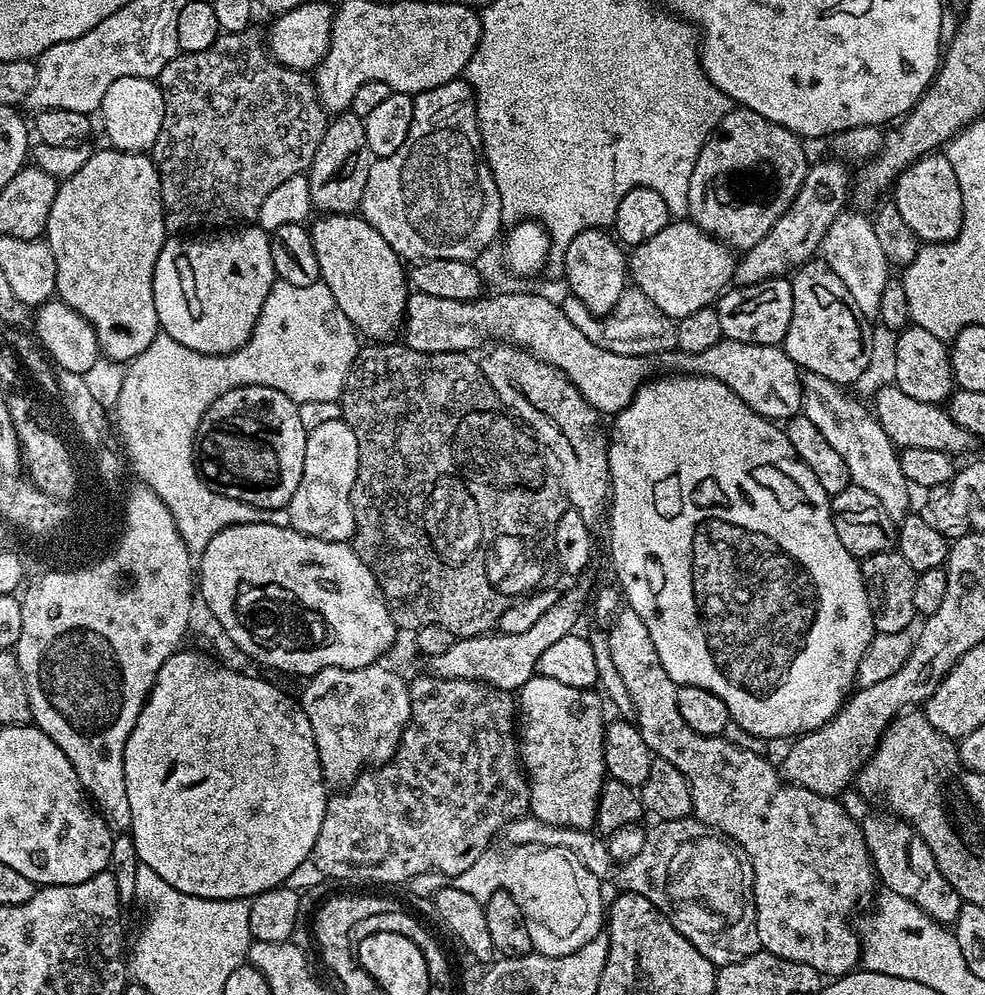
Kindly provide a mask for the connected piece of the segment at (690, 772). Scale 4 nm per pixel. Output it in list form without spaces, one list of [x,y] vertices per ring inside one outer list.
[[[621,607],[618,615],[610,621],[608,632],[608,660],[612,663],[612,668],[616,671],[616,676],[620,679],[620,684],[624,687],[624,692],[628,695],[628,700],[632,703],[632,712],[636,729],[642,734],[642,742],[651,750],[653,757],[670,762],[670,766],[678,766],[690,786],[690,798],[692,799],[692,816],[700,819],[705,824],[705,829],[719,834],[732,841],[746,853],[750,858],[750,866],[754,870],[754,902],[756,903],[756,925],[758,926],[758,942],[761,949],[778,958],[786,958],[790,962],[802,962],[806,966],[814,966],[814,970],[820,972],[824,978],[839,978],[848,975],[860,964],[860,938],[857,929],[852,929],[852,924],[848,919],[852,916],[852,911],[867,898],[873,895],[872,887],[877,887],[878,877],[876,869],[872,866],[872,859],[866,846],[863,827],[855,820],[846,809],[839,803],[839,799],[823,796],[812,790],[800,788],[798,785],[784,779],[783,775],[764,757],[760,752],[751,752],[748,748],[740,748],[736,744],[730,743],[724,736],[703,736],[698,734],[698,730],[690,730],[686,722],[682,719],[682,714],[678,714],[678,685],[666,674],[661,660],[658,658],[658,650],[654,650],[654,642],[650,642],[650,630],[646,630],[646,622],[638,618],[638,614],[630,607]]]

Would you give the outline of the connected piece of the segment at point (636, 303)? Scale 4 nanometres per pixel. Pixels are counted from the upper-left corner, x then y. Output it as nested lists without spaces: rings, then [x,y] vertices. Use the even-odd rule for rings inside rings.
[[[625,287],[624,293],[618,298],[616,309],[608,316],[594,315],[590,310],[586,310],[586,306],[582,306],[582,302],[578,302],[574,295],[568,294],[565,297],[565,300],[559,301],[559,305],[566,318],[570,318],[570,322],[574,322],[574,326],[578,326],[578,330],[582,330],[582,334],[586,334],[590,342],[594,342],[594,346],[602,346],[602,350],[610,350],[614,354],[647,357],[652,354],[648,352],[663,354],[676,348],[676,321],[662,314],[662,310],[658,310],[654,302],[650,302],[638,287]]]

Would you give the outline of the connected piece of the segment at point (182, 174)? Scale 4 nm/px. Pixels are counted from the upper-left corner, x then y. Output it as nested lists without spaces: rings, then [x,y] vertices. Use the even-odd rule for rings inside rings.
[[[249,30],[247,32],[229,32],[225,31],[220,35],[209,48],[206,50],[198,50],[197,52],[180,52],[176,57],[169,62],[169,64],[160,71],[158,77],[158,83],[162,94],[164,95],[164,113],[162,114],[162,130],[158,130],[158,138],[154,142],[154,146],[150,149],[150,155],[152,161],[156,163],[156,169],[158,170],[158,178],[160,179],[160,185],[162,186],[162,206],[164,207],[164,226],[169,233],[180,234],[183,228],[200,228],[203,224],[228,224],[231,220],[240,220],[236,222],[252,222],[255,221],[258,210],[262,210],[262,201],[277,186],[282,186],[282,182],[286,182],[290,178],[295,176],[305,175],[308,171],[308,167],[314,162],[314,150],[318,150],[318,142],[322,142],[322,134],[328,129],[330,123],[329,113],[325,112],[324,107],[320,104],[320,95],[316,92],[316,81],[308,72],[300,72],[297,68],[287,68],[284,64],[279,64],[272,53],[268,51],[265,41],[260,40],[254,34],[255,31]]]

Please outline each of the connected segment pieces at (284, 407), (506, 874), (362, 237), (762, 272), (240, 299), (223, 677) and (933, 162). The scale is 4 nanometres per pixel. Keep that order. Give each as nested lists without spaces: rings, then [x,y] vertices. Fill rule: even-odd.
[[[261,384],[242,386],[219,396],[210,406],[210,410],[206,410],[198,433],[198,452],[199,455],[200,452],[204,455],[202,475],[211,484],[212,491],[222,494],[226,498],[234,498],[238,502],[246,502],[255,508],[287,508],[288,503],[294,498],[294,490],[298,490],[298,482],[302,482],[302,466],[306,462],[306,438],[310,428],[307,423],[304,425],[300,412],[302,412],[301,405],[295,404],[290,398],[286,398],[286,394],[282,394],[282,390],[270,390],[270,386],[262,386]]]
[[[517,844],[507,851],[501,860],[496,850],[484,852],[470,870],[462,870],[462,874],[454,878],[454,887],[483,902],[495,894],[492,888],[484,888],[484,884],[492,884],[492,872],[496,872],[496,884],[504,880],[514,902],[522,906],[530,942],[541,956],[565,956],[601,935],[606,924],[606,899],[600,893],[601,877],[590,874],[574,854],[561,848]]]
[[[320,214],[310,224],[314,254],[318,254],[320,280],[334,294],[338,310],[350,318],[361,337],[388,342],[401,331],[410,295],[405,261],[360,214]]]
[[[827,158],[821,164],[813,163],[809,167],[806,178],[790,206],[770,226],[770,230],[752,248],[747,249],[736,261],[737,285],[753,284],[769,280],[775,276],[784,276],[807,264],[817,255],[818,249],[824,243],[826,230],[845,211],[847,202],[850,200],[850,176],[848,180],[849,165],[839,158]]]
[[[240,226],[237,232],[228,232],[225,236],[216,236],[213,240],[180,240],[184,238],[165,239],[162,250],[158,254],[158,262],[154,266],[154,310],[158,310],[158,322],[163,335],[174,338],[174,342],[182,342],[182,346],[190,346],[190,350],[198,350],[211,356],[225,356],[242,347],[250,338],[254,326],[258,322],[258,314],[266,302],[266,294],[270,294],[272,285],[276,283],[274,258],[270,254],[270,236],[259,226]]]
[[[177,650],[173,652],[170,658],[166,658],[162,670],[158,670],[156,681],[152,684],[152,690],[148,694],[148,700],[144,703],[144,709],[138,714],[138,722],[131,734],[128,735],[126,750],[124,751],[124,777],[126,778],[126,795],[130,797],[130,814],[132,815],[130,835],[136,847],[140,863],[150,866],[150,870],[154,870],[154,874],[158,874],[158,878],[162,878],[170,886],[174,886],[174,890],[182,890],[182,894],[194,894],[198,898],[210,898],[211,900],[248,900],[271,888],[281,887],[290,878],[290,874],[294,874],[294,870],[298,870],[298,866],[302,866],[302,862],[311,857],[312,847],[318,838],[318,830],[322,830],[322,818],[326,814],[330,792],[326,787],[324,769],[320,767],[318,750],[314,742],[314,730],[310,730],[310,722],[306,718],[303,708],[293,697],[291,700],[278,685],[271,684],[268,680],[263,680],[263,675],[247,676],[244,673],[235,672],[221,666],[211,655],[206,654],[206,656],[203,656],[200,652],[184,651]]]
[[[929,154],[916,160],[905,172],[900,174],[894,181],[894,203],[898,214],[914,230],[916,239],[929,244],[945,244],[947,240],[952,240],[962,230],[962,190],[958,186],[958,177],[954,175],[954,166],[950,166],[947,155]]]

